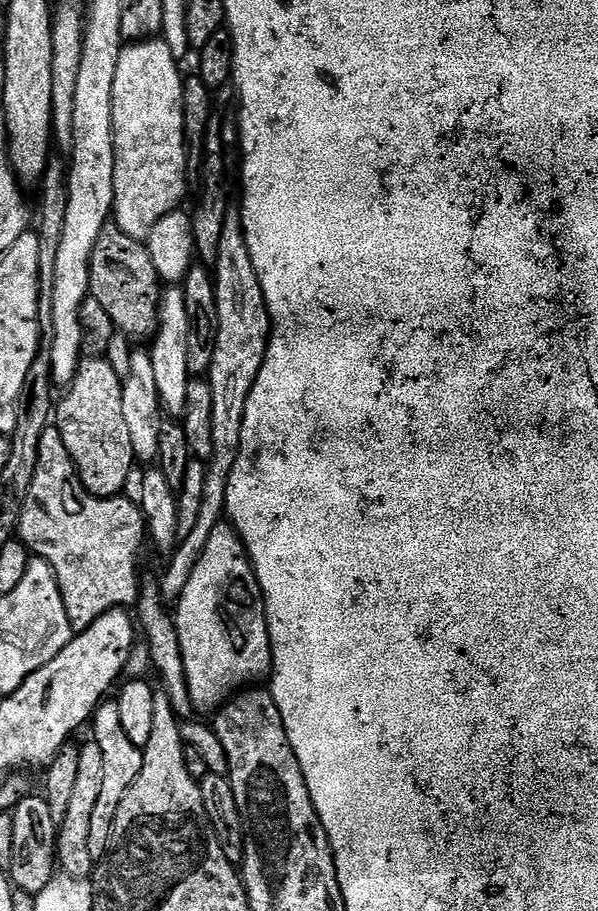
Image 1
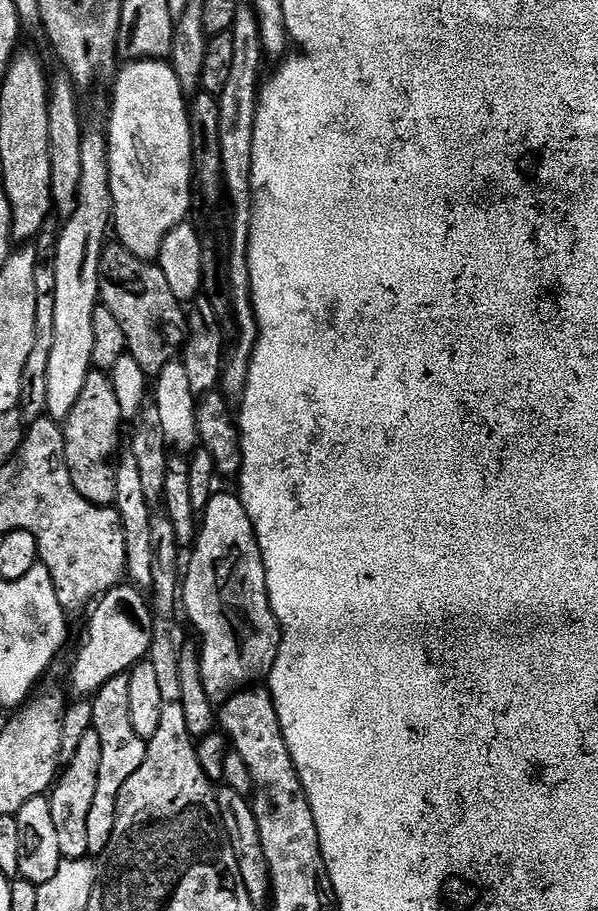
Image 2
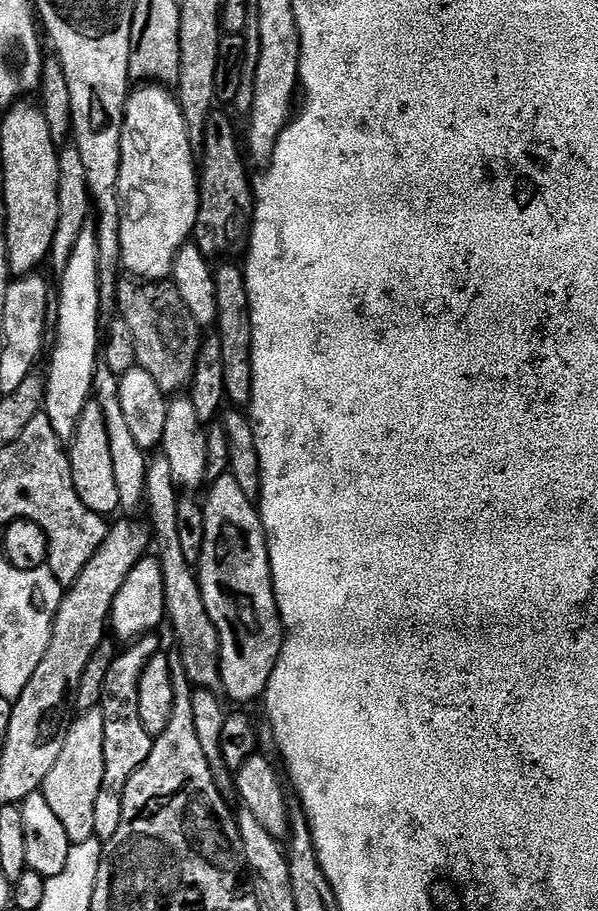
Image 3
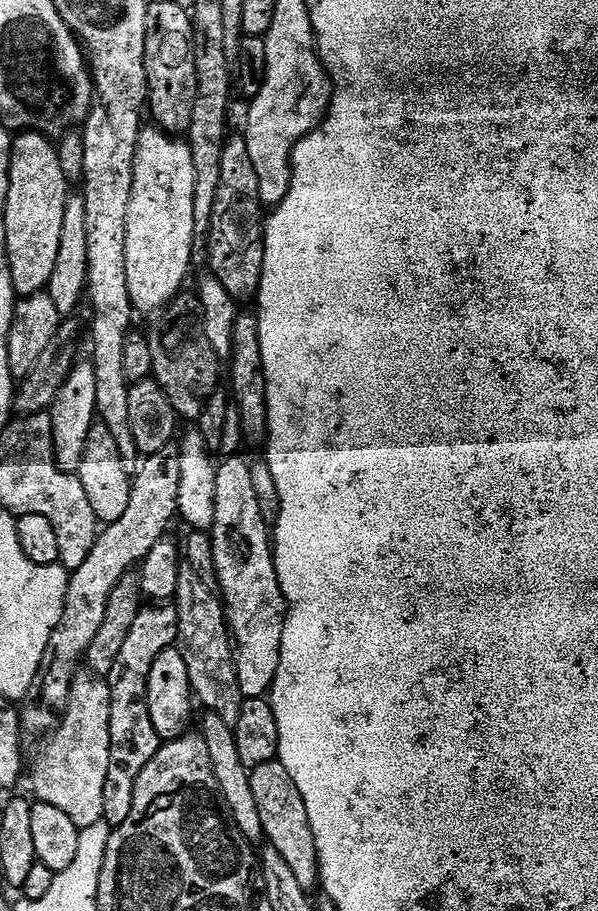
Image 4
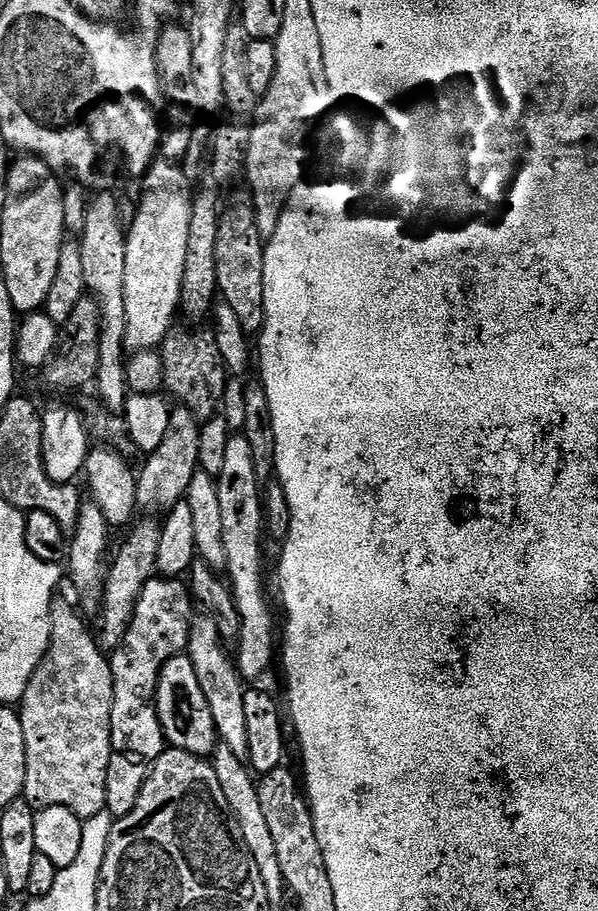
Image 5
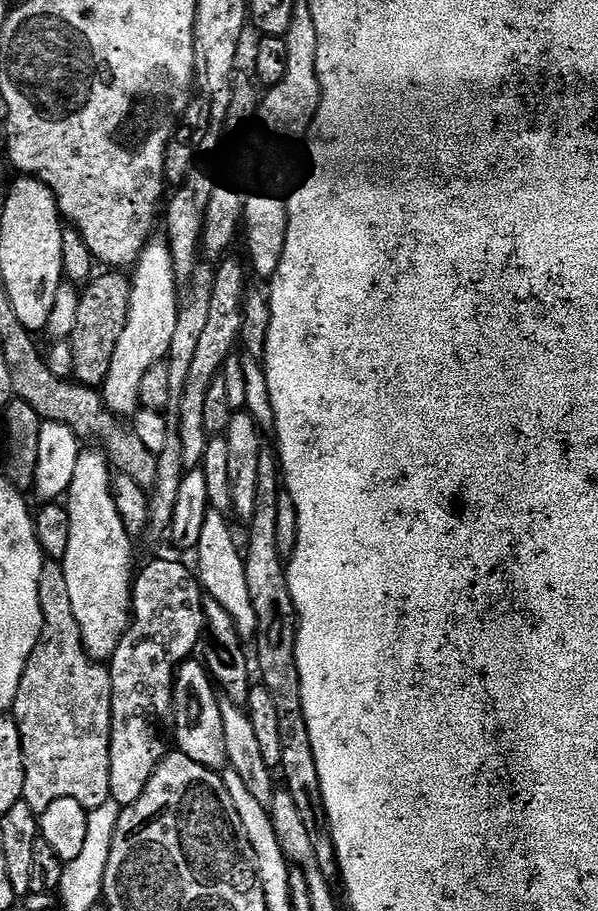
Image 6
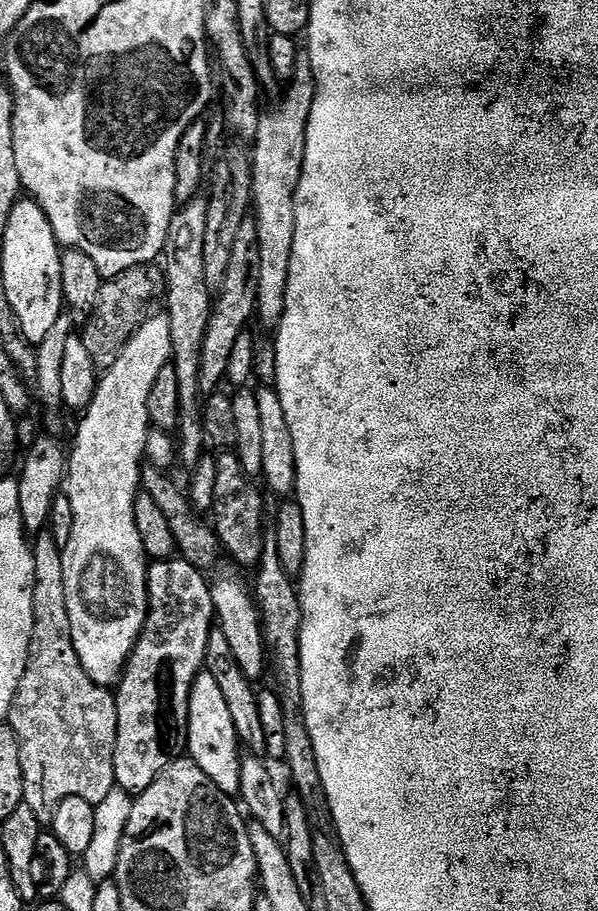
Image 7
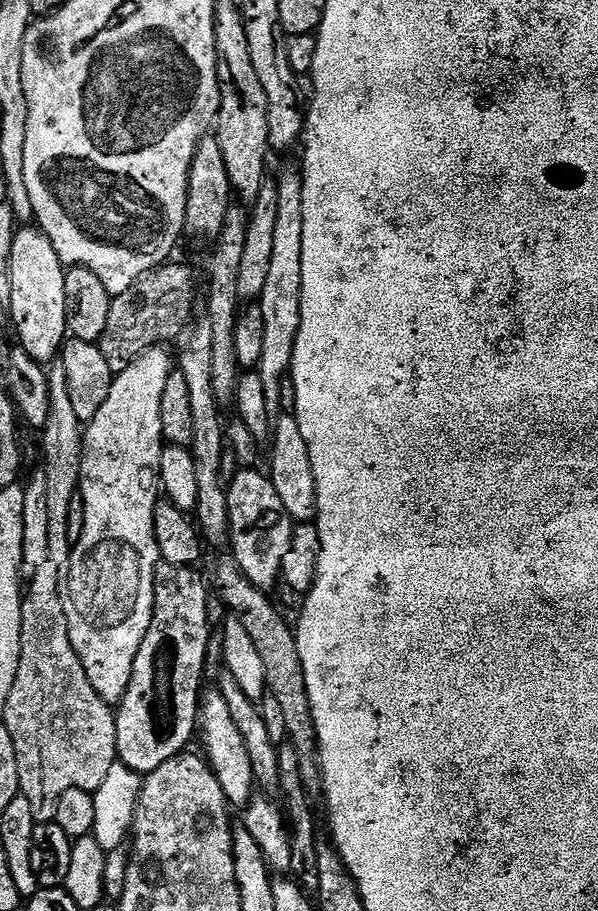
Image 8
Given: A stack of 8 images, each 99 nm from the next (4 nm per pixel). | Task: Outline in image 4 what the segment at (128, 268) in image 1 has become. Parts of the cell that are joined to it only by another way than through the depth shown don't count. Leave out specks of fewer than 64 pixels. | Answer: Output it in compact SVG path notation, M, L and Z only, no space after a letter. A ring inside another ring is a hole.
M181 291L155 317L152 329L146 332L152 359L152 376L162 386L170 406L174 406L181 421L199 421L204 415L204 407L217 395L220 384L221 357L212 349L210 338L204 329L204 307L199 295Z

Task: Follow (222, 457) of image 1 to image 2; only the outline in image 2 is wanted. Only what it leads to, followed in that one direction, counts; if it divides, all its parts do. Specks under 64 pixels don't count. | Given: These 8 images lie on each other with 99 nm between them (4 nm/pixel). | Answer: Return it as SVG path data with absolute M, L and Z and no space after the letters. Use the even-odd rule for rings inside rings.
M242 6L234 18L232 27L234 38L234 67L226 90L219 96L222 110L222 170L224 171L224 190L227 203L232 203L232 228L230 239L230 286L232 287L232 312L236 316L236 328L240 337L236 340L236 349L231 349L224 365L222 392L229 401L241 399L248 385L248 367L252 361L252 349L256 347L258 329L256 312L252 309L252 279L248 269L248 239L252 229L252 175L254 174L254 122L256 107L260 101L262 75L260 67L266 63L262 38L260 37L260 19L251 7Z

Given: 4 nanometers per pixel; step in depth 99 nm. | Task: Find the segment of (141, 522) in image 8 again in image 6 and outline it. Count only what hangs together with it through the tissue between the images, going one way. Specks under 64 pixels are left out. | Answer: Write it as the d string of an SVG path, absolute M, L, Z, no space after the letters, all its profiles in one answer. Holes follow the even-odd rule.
M153 239L144 247L134 271L136 273L130 276L126 330L122 330L122 338L118 338L114 346L110 370L102 385L104 405L121 418L135 417L140 408L138 386L146 370L167 357L180 310L174 266L168 245L163 239ZM84 450L74 469L74 482L70 482L66 493L70 518L70 546L66 546L62 561L66 586L70 589L70 603L74 605L74 618L78 618L84 649L97 662L111 661L132 619L134 540L126 526L122 526L112 493L113 483L114 472L107 456L99 450Z

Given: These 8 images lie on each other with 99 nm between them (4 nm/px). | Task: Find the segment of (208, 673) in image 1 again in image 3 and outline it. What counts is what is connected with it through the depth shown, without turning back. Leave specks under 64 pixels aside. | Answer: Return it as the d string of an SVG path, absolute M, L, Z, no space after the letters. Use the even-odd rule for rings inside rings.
M230 474L211 481L207 485L207 488L208 497L203 497L202 500L204 517L206 518L206 534L199 541L200 568L198 564L198 579L200 581L200 589L202 590L202 600L206 602L206 612L210 614L210 618L218 630L218 642L220 643L220 688L223 695L225 697L228 695L236 703L236 706L246 706L242 704L248 704L251 700L259 701L266 689L268 689L270 674L274 674L274 666L280 661L280 651L284 645L284 620L280 617L280 607L276 601L276 591L272 585L272 567L270 566L270 558L268 557L268 539L260 521L260 513L257 505L250 498L246 498L242 487L238 486L238 482Z

